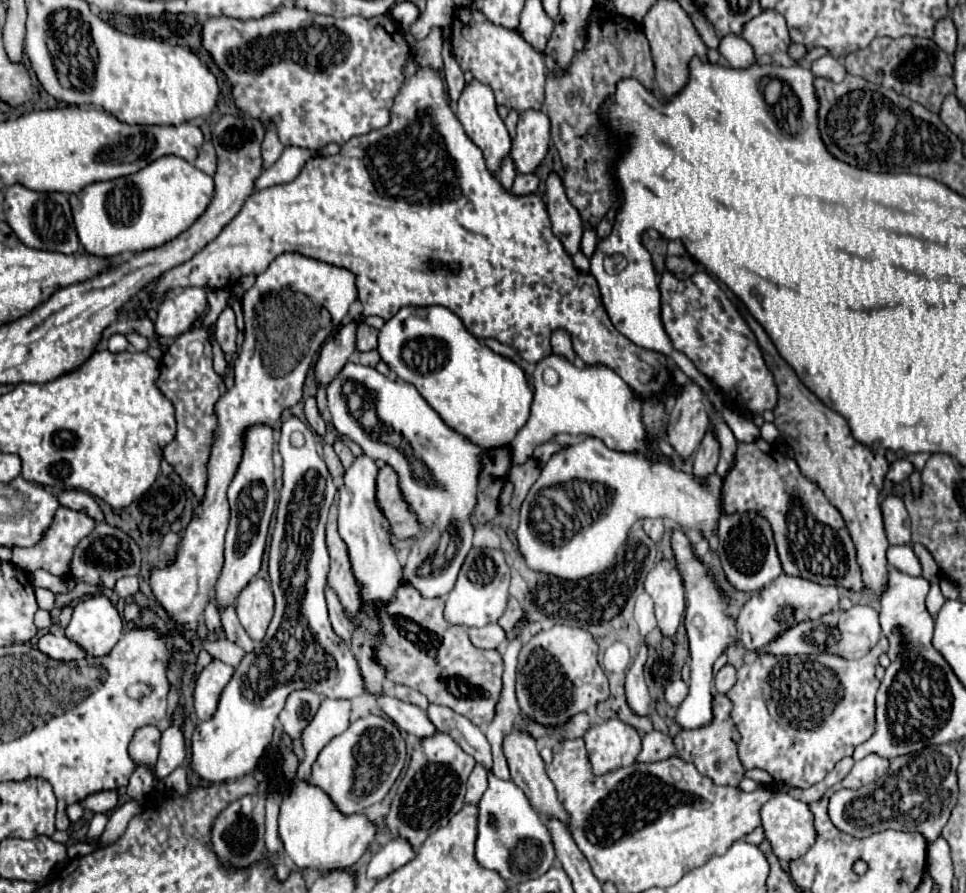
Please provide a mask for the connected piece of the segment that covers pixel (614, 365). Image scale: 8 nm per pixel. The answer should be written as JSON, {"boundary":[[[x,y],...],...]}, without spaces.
{"boundary":[[[419,69],[411,79],[407,79],[407,83],[403,85],[403,89],[399,91],[399,95],[395,97],[395,103],[391,107],[391,121],[389,125],[385,125],[383,129],[375,129],[369,131],[367,135],[359,135],[353,137],[351,141],[347,141],[341,151],[333,157],[323,157],[317,155],[311,161],[305,163],[305,167],[301,169],[301,173],[289,181],[289,183],[281,183],[281,185],[273,185],[269,189],[261,189],[255,191],[243,205],[243,209],[223,227],[223,231],[211,241],[207,243],[199,253],[195,253],[189,261],[165,271],[159,279],[155,279],[147,291],[149,297],[159,299],[163,297],[167,291],[171,289],[179,289],[179,287],[205,287],[205,289],[229,289],[235,285],[237,279],[245,277],[245,275],[259,275],[267,269],[267,265],[281,253],[299,253],[317,261],[325,261],[337,267],[345,267],[351,273],[355,273],[357,277],[357,291],[359,291],[359,301],[363,305],[363,315],[379,315],[385,321],[389,321],[401,307],[427,307],[427,305],[443,305],[447,309],[451,309],[467,327],[469,333],[473,333],[477,339],[485,341],[489,337],[511,345],[517,349],[517,353],[521,355],[523,361],[527,361],[529,365],[539,363],[541,359],[551,355],[551,345],[549,339],[553,335],[553,331],[557,329],[565,329],[571,335],[571,343],[573,343],[573,351],[587,363],[587,365],[605,365],[609,369],[613,369],[631,389],[637,397],[641,399],[653,399],[653,397],[661,397],[669,383],[671,383],[671,375],[667,369],[667,357],[663,353],[657,351],[649,351],[643,349],[639,345],[635,345],[633,341],[629,341],[627,337],[623,337],[613,323],[607,317],[607,311],[601,303],[601,293],[597,287],[597,281],[591,273],[583,273],[579,269],[575,269],[571,255],[567,255],[567,251],[563,249],[563,243],[559,241],[557,235],[553,235],[551,231],[551,221],[547,215],[547,207],[541,201],[541,197],[537,193],[529,193],[529,195],[513,195],[511,191],[503,189],[497,173],[489,171],[483,159],[483,151],[467,137],[467,133],[463,131],[459,119],[455,117],[455,113],[451,111],[449,103],[447,103],[447,93],[445,93],[445,85],[441,81],[441,77],[431,71],[431,69]]]}

